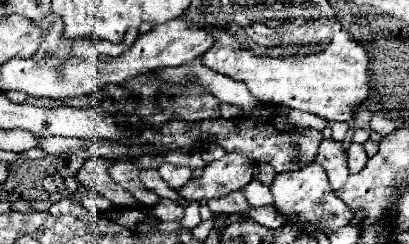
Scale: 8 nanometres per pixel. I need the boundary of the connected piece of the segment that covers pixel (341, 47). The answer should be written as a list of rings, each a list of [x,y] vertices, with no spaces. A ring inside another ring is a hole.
[[[335,24],[335,38],[329,44],[321,44],[319,52],[309,52],[311,46],[317,44],[291,44],[291,46],[273,46],[263,48],[255,42],[245,42],[235,50],[207,50],[201,56],[201,62],[217,72],[229,74],[235,80],[245,80],[249,84],[249,90],[255,92],[257,100],[287,108],[297,108],[303,112],[317,114],[325,120],[339,120],[349,122],[353,118],[353,112],[357,106],[369,96],[369,78],[367,78],[367,52],[363,46],[359,46],[353,36],[349,36],[347,30],[343,30],[341,24]]]

